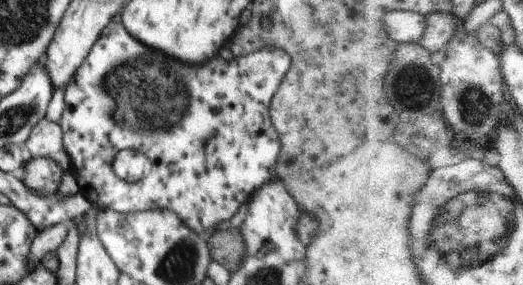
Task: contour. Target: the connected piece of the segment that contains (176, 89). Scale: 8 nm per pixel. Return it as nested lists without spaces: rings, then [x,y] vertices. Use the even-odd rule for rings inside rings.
[[[115,20],[109,22],[109,25],[106,25],[106,28],[101,32],[99,39],[92,45],[85,61],[66,85],[64,95],[66,104],[58,123],[63,132],[63,147],[66,149],[71,162],[69,171],[76,177],[80,192],[99,210],[114,209],[124,214],[153,209],[175,212],[176,216],[179,216],[184,224],[190,227],[190,230],[195,230],[203,237],[211,237],[217,231],[217,225],[231,219],[237,213],[239,207],[249,201],[265,182],[277,177],[275,167],[279,151],[281,151],[281,143],[279,143],[279,137],[277,137],[277,130],[269,119],[269,104],[271,104],[273,93],[277,91],[277,87],[279,87],[281,79],[285,77],[289,67],[291,67],[291,57],[287,53],[283,53],[281,49],[271,49],[271,47],[265,47],[265,49],[241,57],[234,57],[232,61],[223,61],[223,59],[215,57],[209,63],[205,63],[203,67],[189,67],[189,65],[173,61],[173,59],[169,59],[169,57],[165,57],[157,51],[147,49],[123,27],[122,22]],[[135,79],[139,79],[139,85],[133,85]],[[131,93],[141,101],[133,101]],[[215,131],[219,133],[219,145],[209,145],[209,141],[215,137]],[[121,153],[129,153],[129,161],[133,161],[133,165],[137,165],[137,177],[133,177],[133,181],[125,181],[125,177],[119,177],[117,173],[113,172],[113,165],[117,165],[117,157],[121,157]]]

